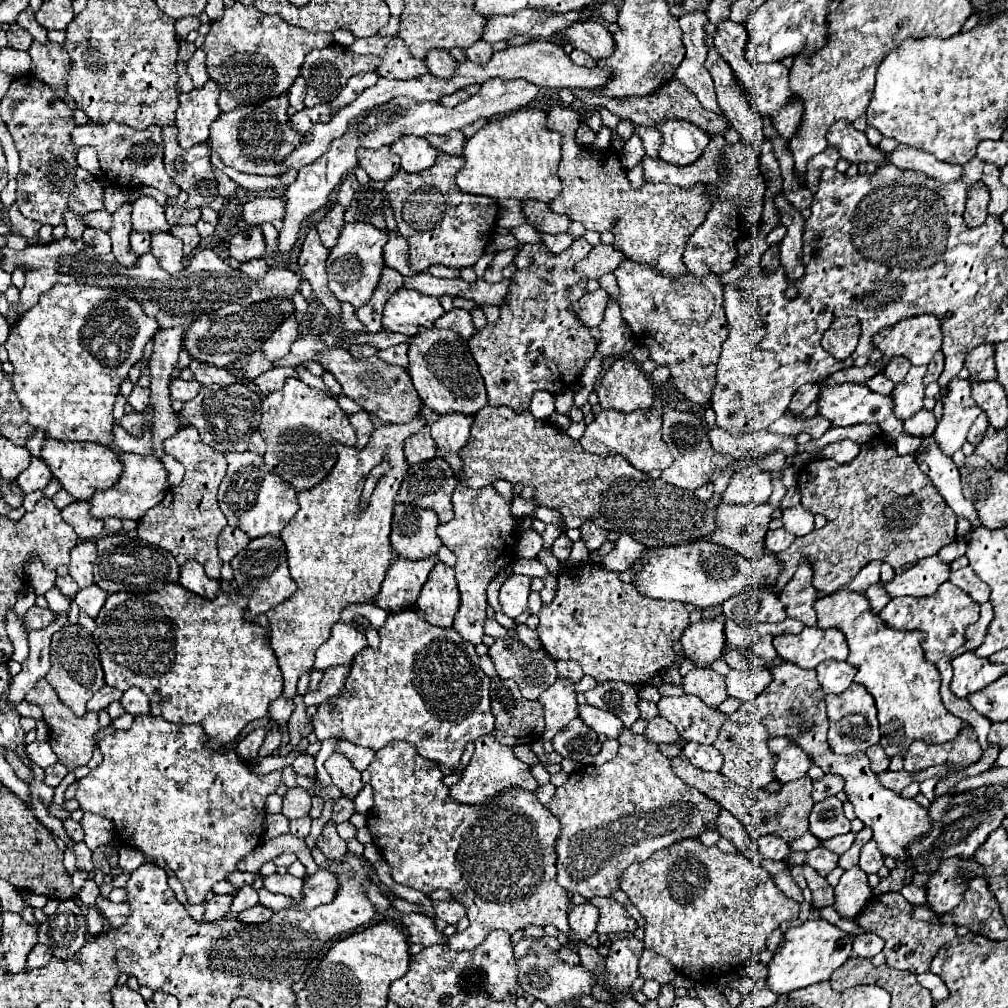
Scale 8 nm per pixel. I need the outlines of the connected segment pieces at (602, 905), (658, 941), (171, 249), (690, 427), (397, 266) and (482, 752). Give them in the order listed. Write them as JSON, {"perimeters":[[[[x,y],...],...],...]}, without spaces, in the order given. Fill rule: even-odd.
{"perimeters":[[[[593,897],[591,903],[599,909],[599,921],[597,921],[599,935],[601,933],[605,933],[605,935],[633,933],[637,929],[635,919],[613,897]]],[[[699,839],[677,841],[647,861],[631,865],[619,877],[619,887],[645,917],[645,949],[669,959],[683,977],[695,983],[711,983],[715,975],[729,973],[749,963],[751,957],[757,959],[757,953],[765,949],[767,935],[783,921],[793,921],[799,915],[799,903],[785,897],[763,867],[753,865],[741,853],[723,853],[717,847],[705,847]]],[[[155,231],[151,235],[151,253],[155,255],[155,259],[159,261],[159,265],[175,275],[179,271],[183,271],[183,253],[181,253],[181,239],[169,235],[169,233],[159,233]]],[[[665,407],[663,413],[663,439],[669,445],[669,451],[675,459],[675,463],[663,471],[663,479],[671,485],[677,485],[681,489],[697,489],[705,483],[709,483],[709,477],[717,471],[717,469],[725,469],[727,465],[731,465],[735,459],[733,457],[719,457],[713,453],[709,437],[707,437],[707,425],[701,417],[693,415],[693,413],[685,413],[685,411],[677,411],[671,407]]],[[[387,231],[387,235],[389,235],[389,241],[383,249],[385,265],[399,271],[403,277],[411,277],[415,271],[407,265],[407,257],[409,257],[407,239],[399,231]]],[[[493,735],[479,737],[475,741],[475,753],[473,753],[469,765],[465,767],[461,781],[451,787],[451,797],[459,803],[475,805],[475,803],[487,801],[487,797],[493,797],[507,787],[523,787],[527,791],[535,791],[539,785],[537,785],[535,777],[531,775],[529,765],[521,763],[507,745],[499,745]]]]}

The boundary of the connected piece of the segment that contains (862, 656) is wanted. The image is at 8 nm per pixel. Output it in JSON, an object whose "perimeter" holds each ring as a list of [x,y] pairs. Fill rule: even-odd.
{"perimeter":[[[837,591],[833,595],[825,595],[823,599],[815,601],[817,611],[817,627],[839,629],[849,643],[849,657],[847,661],[857,667],[855,681],[861,683],[875,699],[877,711],[879,711],[879,723],[881,723],[881,745],[889,757],[903,757],[907,751],[907,745],[911,745],[913,739],[923,739],[927,743],[947,743],[953,741],[955,735],[961,731],[963,721],[951,715],[939,697],[939,671],[933,663],[929,663],[923,655],[921,643],[925,641],[925,633],[921,631],[897,631],[887,627],[879,615],[871,613],[871,605],[863,593],[857,591]]]}

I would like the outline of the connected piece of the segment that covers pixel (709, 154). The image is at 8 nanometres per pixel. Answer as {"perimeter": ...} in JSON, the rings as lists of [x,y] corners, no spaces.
{"perimeter":[[[713,135],[703,155],[691,165],[677,167],[677,165],[663,163],[661,159],[653,159],[645,155],[641,159],[641,167],[643,167],[643,177],[647,183],[669,183],[669,185],[679,185],[685,189],[701,183],[709,189],[709,193],[713,195],[711,209],[703,225],[699,225],[697,231],[691,235],[683,253],[683,263],[687,271],[695,277],[731,271],[735,263],[735,253],[737,253],[737,241],[741,239],[739,235],[743,237],[755,235],[761,225],[765,177],[761,175],[761,169],[759,169],[757,151],[745,141],[729,145],[723,135]]]}

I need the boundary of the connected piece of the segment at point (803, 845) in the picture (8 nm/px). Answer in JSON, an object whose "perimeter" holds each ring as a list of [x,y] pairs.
{"perimeter":[[[807,831],[803,837],[795,839],[795,841],[789,845],[789,849],[791,849],[791,851],[811,851],[811,849],[815,849],[815,847],[819,847],[819,845],[821,845],[821,841],[815,839],[815,837]]]}

